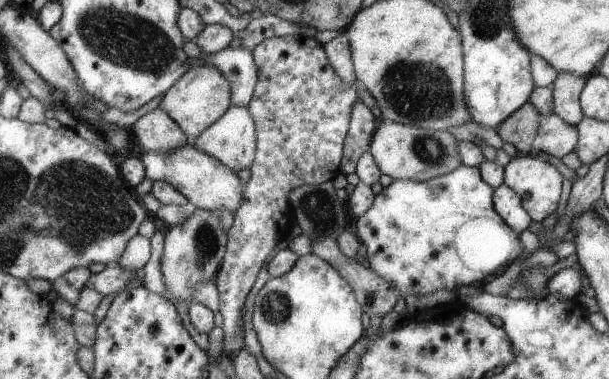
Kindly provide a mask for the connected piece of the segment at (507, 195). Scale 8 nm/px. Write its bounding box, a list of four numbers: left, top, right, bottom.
[493,185,532,236]

